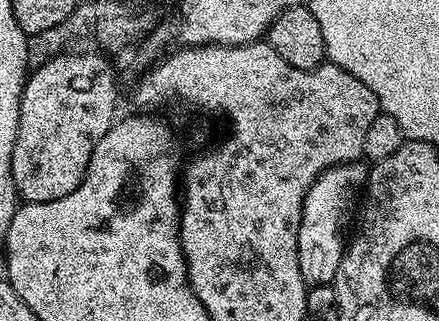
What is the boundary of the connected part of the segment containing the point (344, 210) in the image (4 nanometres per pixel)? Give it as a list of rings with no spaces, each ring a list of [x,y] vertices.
[[[364,162],[339,164],[326,170],[310,186],[302,206],[302,222],[298,226],[298,270],[302,270],[305,284],[315,286],[335,281],[346,247],[344,231],[348,228],[352,207],[355,204],[357,207],[358,193],[365,187],[368,170],[369,165]]]

